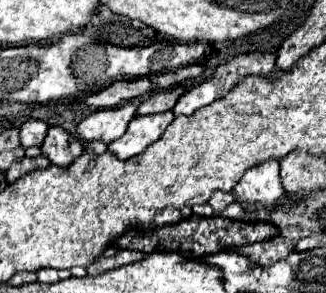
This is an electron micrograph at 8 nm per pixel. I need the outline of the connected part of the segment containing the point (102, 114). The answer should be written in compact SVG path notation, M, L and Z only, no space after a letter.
M125 104L125 106L109 108L109 110L97 110L79 122L77 136L83 142L101 140L109 144L115 138L121 138L125 134L127 124L135 116L135 110L137 110L135 104Z

